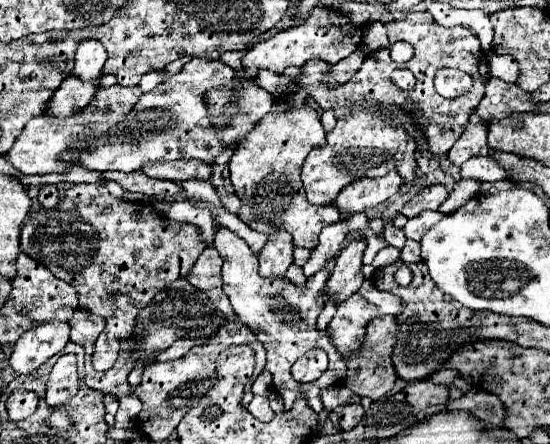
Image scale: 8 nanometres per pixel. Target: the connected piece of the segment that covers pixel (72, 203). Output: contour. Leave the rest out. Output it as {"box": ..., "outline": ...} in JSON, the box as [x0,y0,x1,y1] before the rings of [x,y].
{"box":[21,183,205,371],"outline":[[[79,183],[65,191],[61,203],[51,209],[33,215],[21,229],[21,249],[45,265],[59,279],[65,279],[79,291],[79,307],[105,319],[105,329],[95,343],[93,367],[97,371],[111,369],[117,353],[119,339],[127,339],[133,333],[133,321],[137,313],[177,277],[187,275],[197,257],[205,249],[199,227],[191,223],[179,223],[161,219],[151,203],[145,201],[121,201],[109,195],[103,183]]]}

